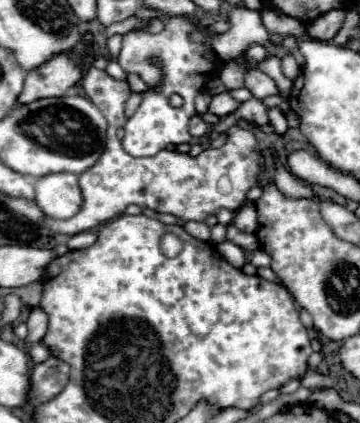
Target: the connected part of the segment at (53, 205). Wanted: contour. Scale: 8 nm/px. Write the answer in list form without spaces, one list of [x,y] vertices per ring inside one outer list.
[[[64,171],[56,175],[44,175],[34,187],[36,203],[46,215],[56,219],[68,219],[80,211],[82,191],[74,173]]]

